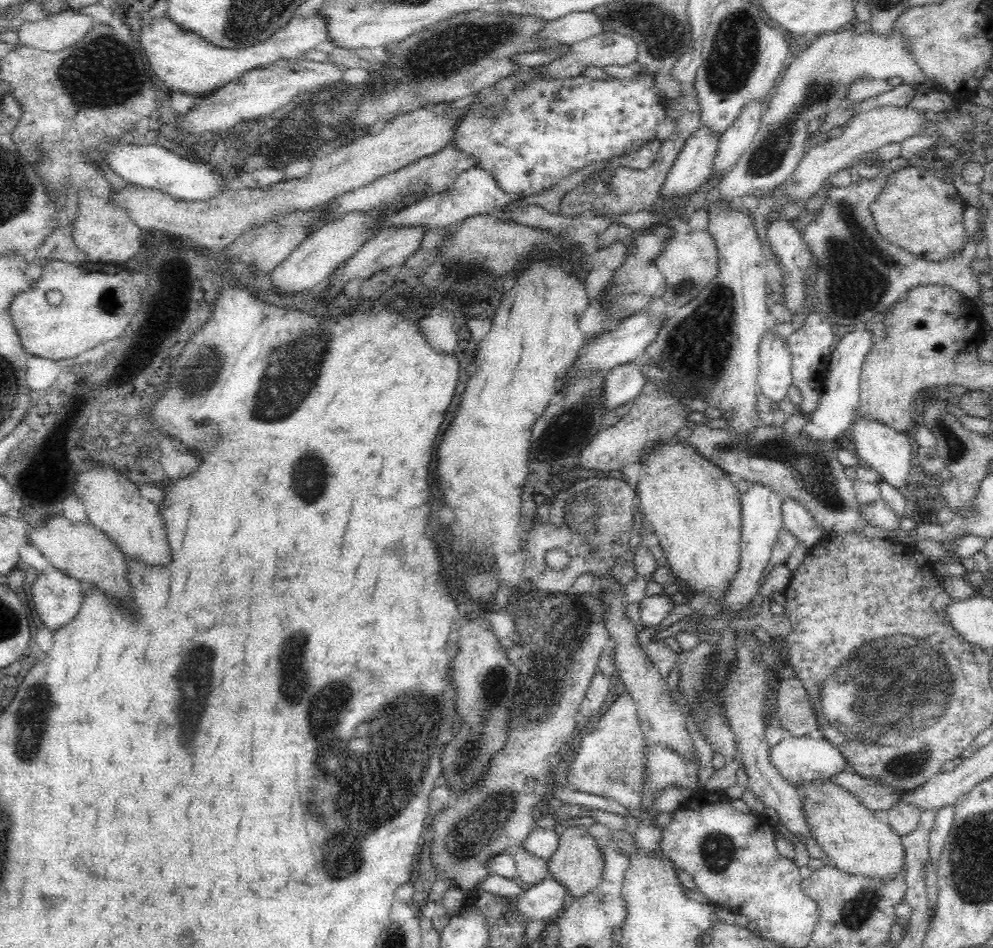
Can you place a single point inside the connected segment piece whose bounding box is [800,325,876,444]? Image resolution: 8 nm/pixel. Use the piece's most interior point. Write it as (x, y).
(840, 393)

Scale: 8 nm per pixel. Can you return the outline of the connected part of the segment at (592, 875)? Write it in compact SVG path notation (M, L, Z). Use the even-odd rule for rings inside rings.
M567 828L560 836L559 844L554 855L547 862L548 876L562 883L566 888L567 903L578 900L592 892L602 880L603 856L594 838L586 833L584 828Z

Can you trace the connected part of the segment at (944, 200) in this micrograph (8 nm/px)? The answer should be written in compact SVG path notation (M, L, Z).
M909 164L888 174L884 188L869 207L878 232L888 242L925 261L940 262L963 248L964 206L956 184L936 179L924 166Z

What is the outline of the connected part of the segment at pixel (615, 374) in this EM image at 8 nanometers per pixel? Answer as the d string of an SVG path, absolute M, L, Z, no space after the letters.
M618 365L604 376L602 405L606 410L615 409L636 398L645 384L644 374L631 365Z

